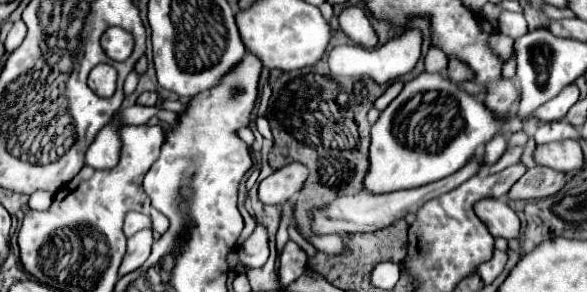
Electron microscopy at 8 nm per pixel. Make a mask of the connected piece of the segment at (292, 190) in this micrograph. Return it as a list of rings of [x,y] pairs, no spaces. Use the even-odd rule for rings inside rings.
[[[294,161],[274,171],[268,179],[264,179],[260,183],[258,197],[266,205],[282,205],[302,189],[302,185],[306,183],[306,177],[308,177],[306,165]]]

